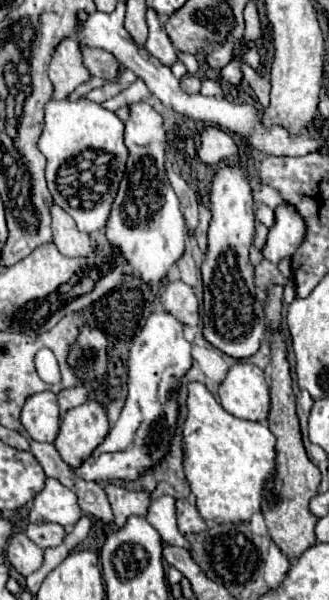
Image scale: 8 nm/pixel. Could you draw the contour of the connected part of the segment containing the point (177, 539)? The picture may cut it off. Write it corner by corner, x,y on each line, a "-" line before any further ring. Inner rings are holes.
163,496
163,498
151,502
149,512
147,512
147,522
169,544
173,544
173,546
175,544
181,544
183,548
191,550
191,544
187,542
187,538
177,530
177,522
175,522
175,500
171,496

